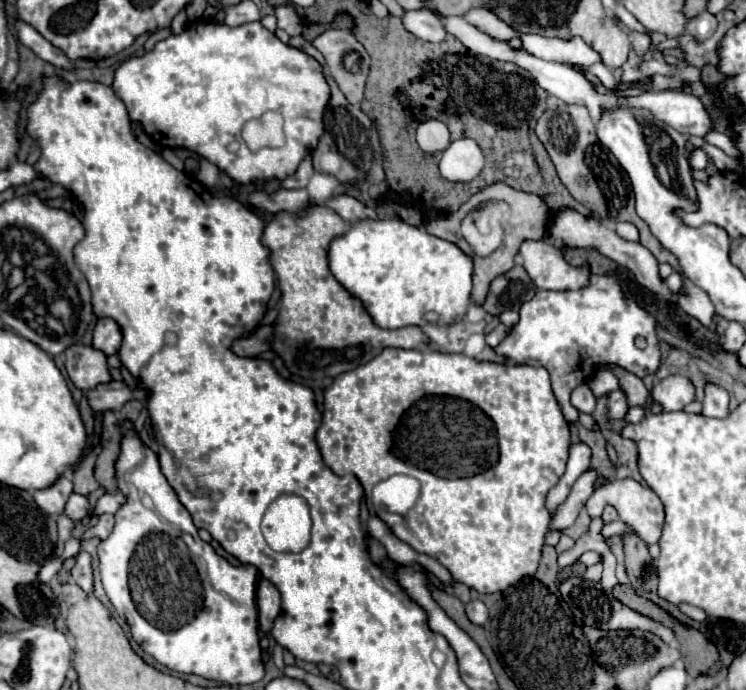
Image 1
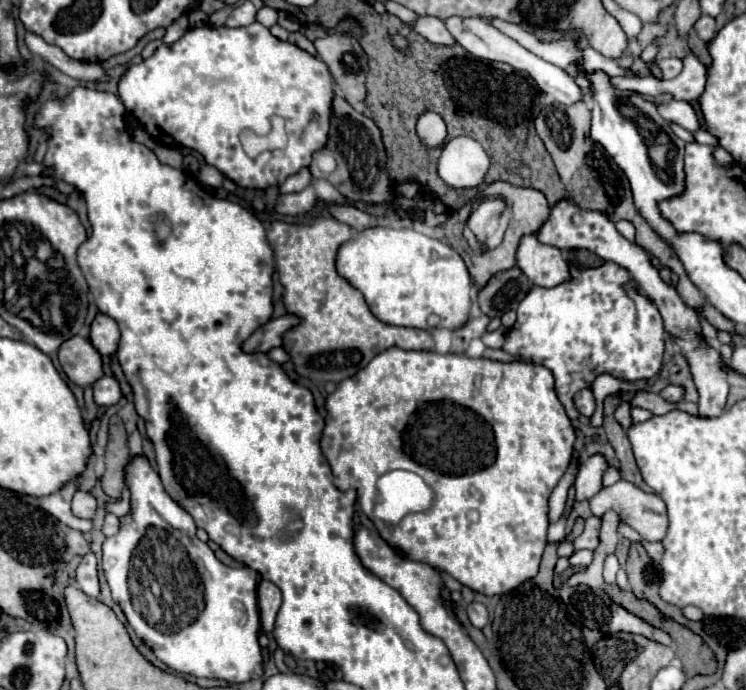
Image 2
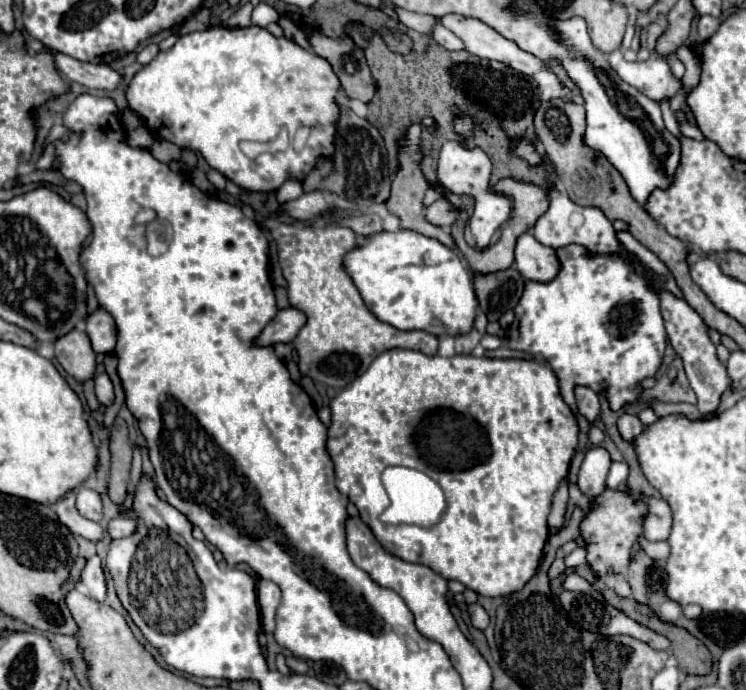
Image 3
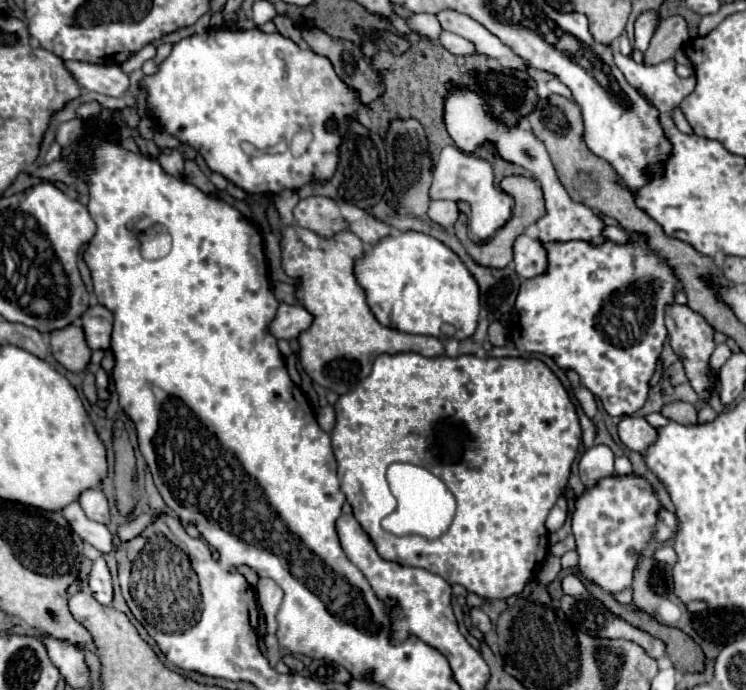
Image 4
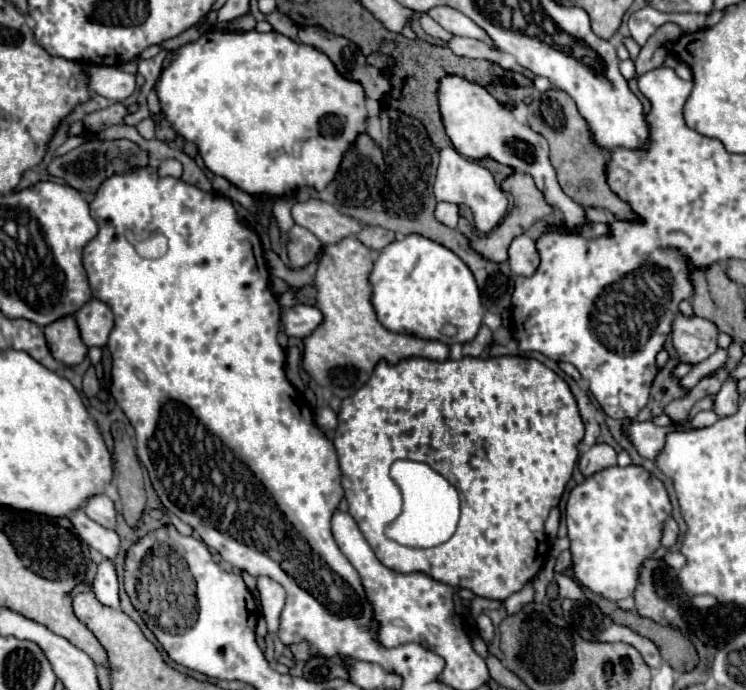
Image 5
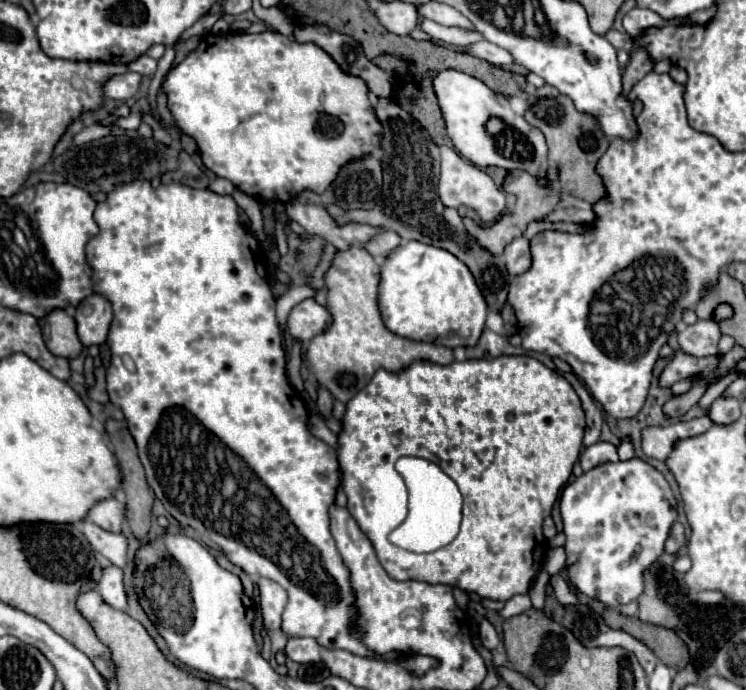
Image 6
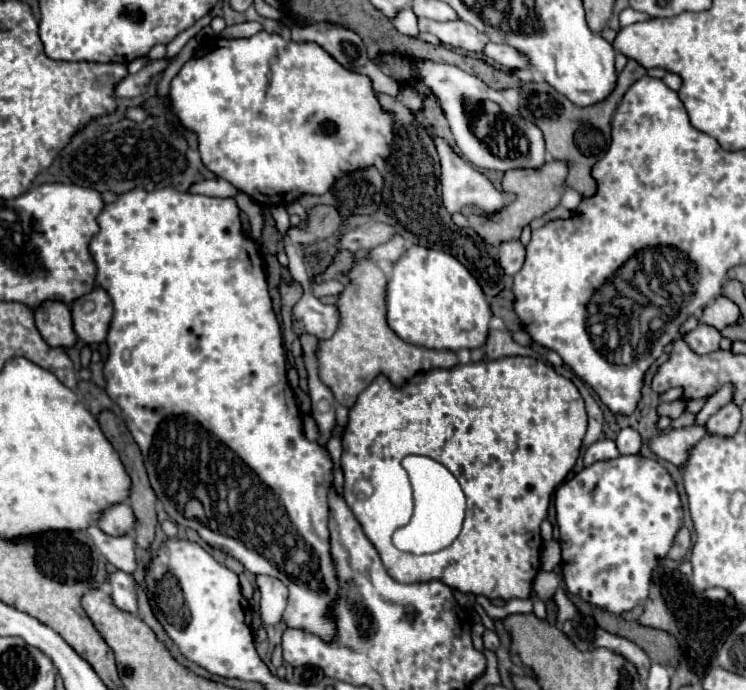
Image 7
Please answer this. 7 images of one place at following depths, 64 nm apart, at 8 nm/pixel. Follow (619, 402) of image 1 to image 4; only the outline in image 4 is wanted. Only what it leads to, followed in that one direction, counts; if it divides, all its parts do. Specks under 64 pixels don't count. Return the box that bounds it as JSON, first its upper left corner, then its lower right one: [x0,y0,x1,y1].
[618,416,656,454]

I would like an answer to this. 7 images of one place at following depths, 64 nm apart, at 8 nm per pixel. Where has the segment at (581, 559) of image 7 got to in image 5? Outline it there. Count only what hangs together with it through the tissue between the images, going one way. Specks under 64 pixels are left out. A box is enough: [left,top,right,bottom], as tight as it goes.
[566,466,672,600]

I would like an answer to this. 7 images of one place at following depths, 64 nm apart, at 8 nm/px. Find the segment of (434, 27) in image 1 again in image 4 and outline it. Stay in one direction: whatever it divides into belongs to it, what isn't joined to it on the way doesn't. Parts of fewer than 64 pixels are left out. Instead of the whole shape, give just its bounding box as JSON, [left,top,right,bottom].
[438,30,476,56]

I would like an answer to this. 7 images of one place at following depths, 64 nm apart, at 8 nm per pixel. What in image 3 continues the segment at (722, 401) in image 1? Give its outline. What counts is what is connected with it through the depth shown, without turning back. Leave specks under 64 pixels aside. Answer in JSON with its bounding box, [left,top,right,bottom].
[534,188,730,418]

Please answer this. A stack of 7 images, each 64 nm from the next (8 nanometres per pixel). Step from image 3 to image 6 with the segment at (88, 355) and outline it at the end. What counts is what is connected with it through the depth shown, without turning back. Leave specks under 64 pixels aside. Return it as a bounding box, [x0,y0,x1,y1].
[40,310,82,358]

